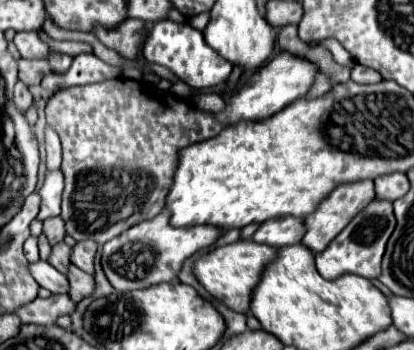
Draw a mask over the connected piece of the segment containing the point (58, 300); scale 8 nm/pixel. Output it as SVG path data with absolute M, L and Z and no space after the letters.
M51 295L49 299L35 299L25 307L17 309L17 315L23 323L35 325L53 325L57 317L71 315L75 311L75 301L69 295Z

